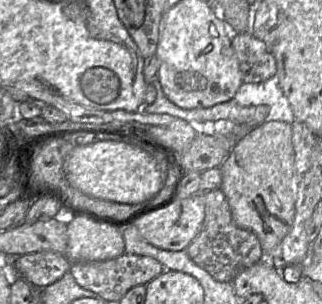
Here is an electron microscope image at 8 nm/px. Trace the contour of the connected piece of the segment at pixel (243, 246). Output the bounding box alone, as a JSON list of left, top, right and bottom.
[185,189,263,282]

